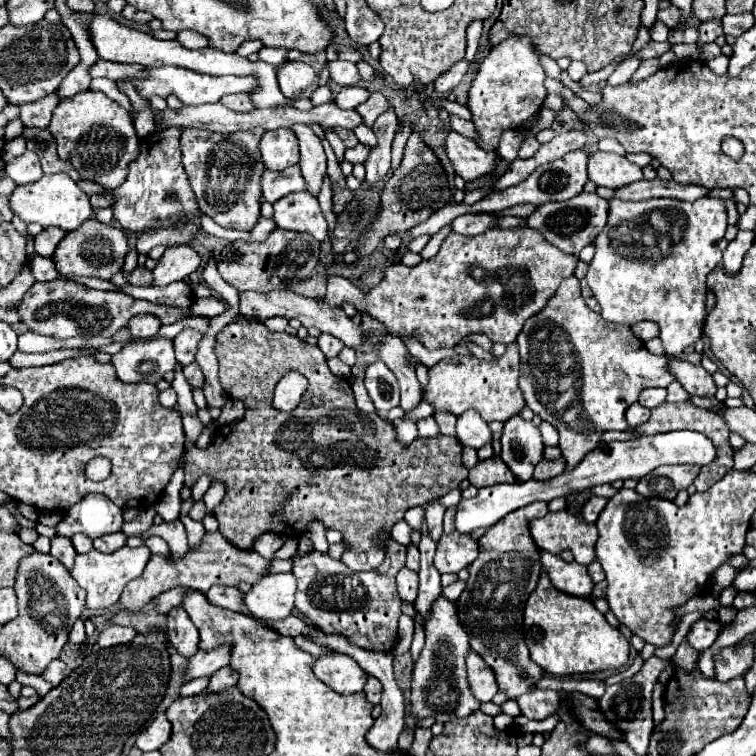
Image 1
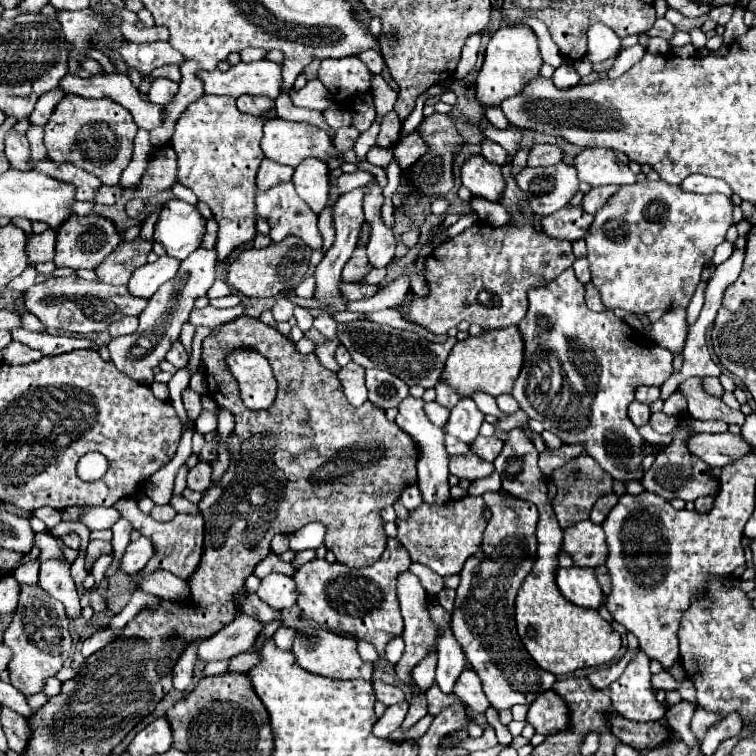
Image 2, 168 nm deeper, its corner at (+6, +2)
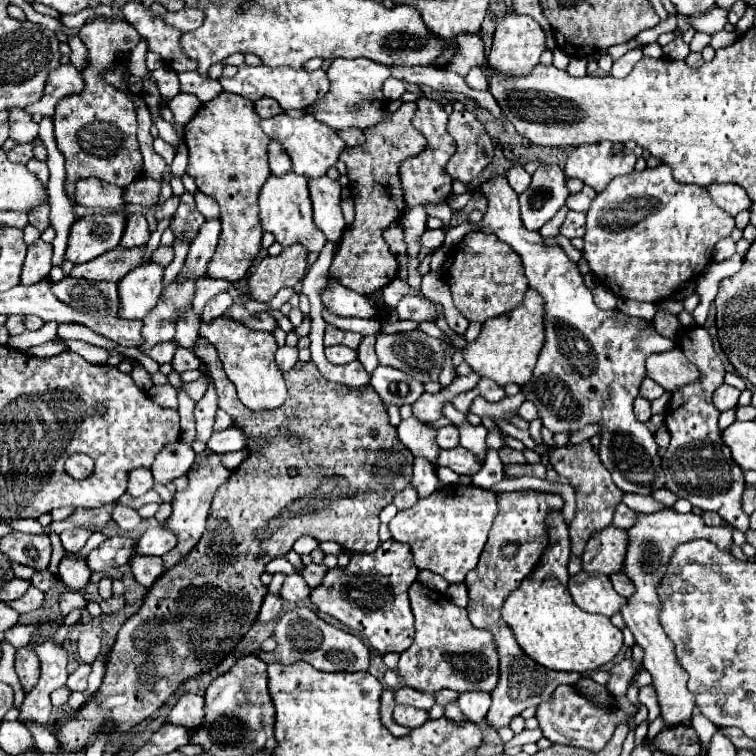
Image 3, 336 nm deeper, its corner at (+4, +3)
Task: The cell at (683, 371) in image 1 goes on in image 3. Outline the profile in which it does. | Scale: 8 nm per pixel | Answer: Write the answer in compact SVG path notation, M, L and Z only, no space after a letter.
M722 385L720 389L716 389L714 405L716 405L720 411L726 411L726 409L738 405L738 397L740 397L740 389L730 387L730 385Z

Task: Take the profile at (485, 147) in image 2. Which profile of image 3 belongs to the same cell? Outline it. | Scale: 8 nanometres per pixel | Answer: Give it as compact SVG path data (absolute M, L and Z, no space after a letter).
M514 167L508 171L508 183L516 193L524 193L528 189L530 181L532 181L532 177L524 171L524 167Z

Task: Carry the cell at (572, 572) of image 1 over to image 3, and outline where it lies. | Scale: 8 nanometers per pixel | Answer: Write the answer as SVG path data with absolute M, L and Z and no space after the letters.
M580 571L578 575L570 577L568 589L574 603L586 613L612 617L614 613L620 613L620 609L626 605L626 599L614 591L612 581L600 573L588 575Z

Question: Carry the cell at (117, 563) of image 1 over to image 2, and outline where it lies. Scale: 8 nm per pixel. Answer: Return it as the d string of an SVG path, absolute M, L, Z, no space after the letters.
M140 536L136 542L130 542L130 546L126 548L124 556L120 558L120 570L124 574L136 574L138 570L142 570L148 562L148 558L152 558L154 554L154 546L148 538Z

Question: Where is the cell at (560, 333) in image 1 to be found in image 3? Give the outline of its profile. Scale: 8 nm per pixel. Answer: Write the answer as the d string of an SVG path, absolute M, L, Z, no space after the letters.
M496 177L490 183L484 183L480 191L488 197L488 211L484 219L477 224L463 223L450 227L446 231L444 245L455 246L464 236L473 231L483 231L484 233L494 233L500 241L508 243L522 259L526 277L530 281L530 287L536 289L544 301L546 301L546 343L544 349L540 351L534 377L530 383L522 387L526 393L526 399L532 401L538 407L538 415L544 423L546 429L552 433L560 431L578 431L588 423L598 423L602 427L600 437L600 459L606 465L606 469L612 473L614 483L624 491L624 493L638 493L638 495L652 495L656 489L666 487L666 479L662 473L660 465L660 455L658 455L658 443L654 441L654 435L648 431L644 423L640 423L634 415L634 399L638 395L640 383L646 377L644 369L644 357L648 353L658 353L658 351L668 351L676 347L676 343L668 337L662 337L652 321L640 319L640 317L630 317L624 315L622 311L602 311L600 307L594 305L590 289L584 285L582 275L578 267L568 259L564 249L560 245L546 245L540 233L532 233L524 229L520 221L520 209L518 209L518 195L514 189L508 185L504 177Z

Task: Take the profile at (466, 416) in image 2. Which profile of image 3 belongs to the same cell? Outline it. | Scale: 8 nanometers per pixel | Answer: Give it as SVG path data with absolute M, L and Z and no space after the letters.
M464 391L464 393L458 393L458 395L452 399L452 405L454 405L458 411L468 413L468 407L470 407L470 403L474 401L474 397L476 397L476 391Z

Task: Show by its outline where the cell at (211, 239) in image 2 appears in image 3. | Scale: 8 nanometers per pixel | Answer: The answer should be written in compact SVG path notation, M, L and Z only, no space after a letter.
M196 189L194 199L196 199L198 209L200 209L206 217L220 217L220 209L218 209L216 201L212 201L212 197L206 197L202 191L198 191L198 189Z

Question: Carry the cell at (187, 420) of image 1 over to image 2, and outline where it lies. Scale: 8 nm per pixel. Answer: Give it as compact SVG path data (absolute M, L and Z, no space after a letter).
M186 388L182 392L182 402L184 402L184 408L188 412L188 418L194 422L198 418L198 414L202 412L202 406L200 406L200 396L196 392L192 392L190 388Z

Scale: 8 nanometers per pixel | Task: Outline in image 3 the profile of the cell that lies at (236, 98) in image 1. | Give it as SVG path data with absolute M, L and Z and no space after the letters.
M260 99L260 101L254 103L254 107L256 107L256 113L262 119L270 119L270 117L282 113L282 107L276 101L272 101L272 99Z

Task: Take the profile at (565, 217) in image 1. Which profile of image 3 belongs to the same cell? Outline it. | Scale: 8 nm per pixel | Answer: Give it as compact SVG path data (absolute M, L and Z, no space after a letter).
M568 211L560 233L568 239L572 237L584 237L584 225L586 225L586 215L584 213L576 213L576 211Z

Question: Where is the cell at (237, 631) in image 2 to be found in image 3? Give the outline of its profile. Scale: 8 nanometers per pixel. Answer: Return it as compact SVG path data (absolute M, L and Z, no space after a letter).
M268 593L264 603L262 603L262 609L260 609L260 617L258 617L258 623L268 623L268 621L274 621L280 617L282 613L282 597L278 593Z

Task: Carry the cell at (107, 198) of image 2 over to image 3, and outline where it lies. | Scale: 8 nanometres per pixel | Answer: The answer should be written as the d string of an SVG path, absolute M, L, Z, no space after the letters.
M138 177L136 181L126 187L126 201L138 203L144 207L156 207L160 199L160 181L154 181L150 177Z

